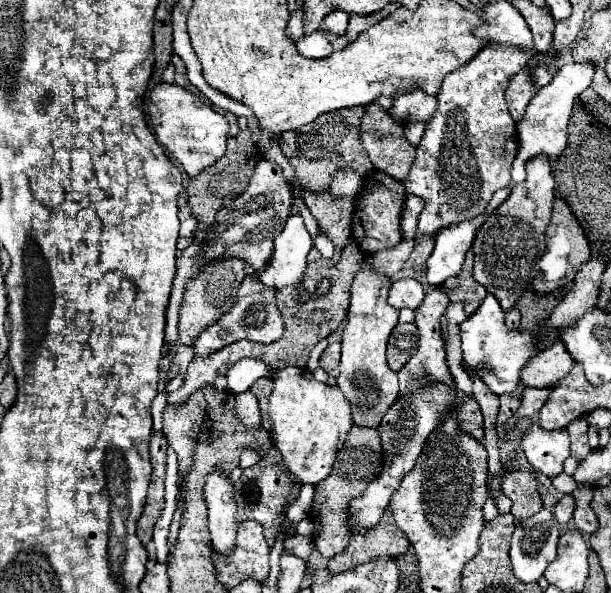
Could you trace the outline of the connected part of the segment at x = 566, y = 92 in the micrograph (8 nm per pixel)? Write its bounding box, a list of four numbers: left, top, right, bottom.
[474,63,594,231]

